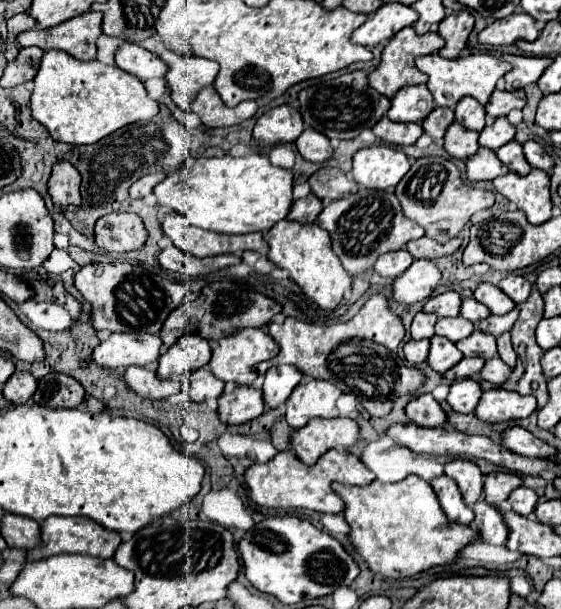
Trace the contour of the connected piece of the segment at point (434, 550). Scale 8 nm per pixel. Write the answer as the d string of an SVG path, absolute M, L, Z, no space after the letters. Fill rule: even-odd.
M415 474L393 484L375 480L367 486L345 486L333 482L333 490L345 502L343 514L351 528L349 542L355 552L367 562L371 572L387 578L405 578L437 564L451 564L457 552L477 536L469 526L451 524L431 484Z

